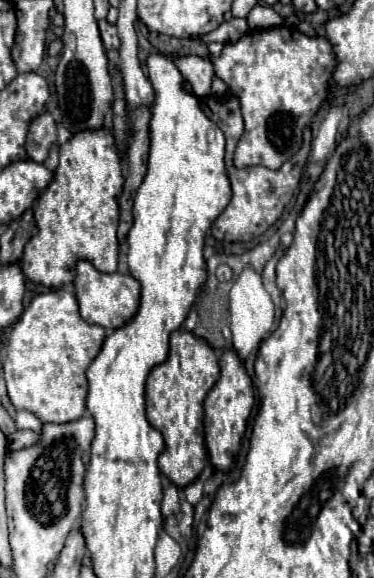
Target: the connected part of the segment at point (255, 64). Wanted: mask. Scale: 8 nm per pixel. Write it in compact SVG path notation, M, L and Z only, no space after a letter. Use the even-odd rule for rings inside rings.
M276 26L266 30L252 30L244 34L238 42L224 44L220 56L210 54L210 62L218 78L226 82L230 92L240 100L242 116L244 116L244 134L236 146L234 166L266 166L280 168L290 156L298 152L302 146L302 130L308 120L318 112L322 102L326 100L326 88L330 84L332 70L336 68L336 56L330 42L324 36L306 36L290 26Z

